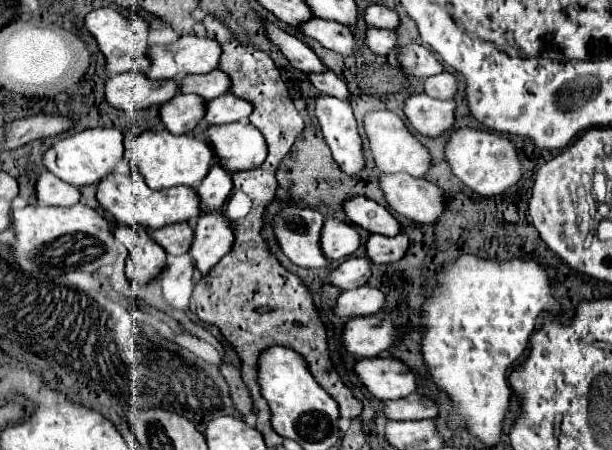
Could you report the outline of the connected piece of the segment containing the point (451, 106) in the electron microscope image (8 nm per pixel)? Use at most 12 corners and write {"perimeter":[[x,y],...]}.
{"perimeter":[[424,93],[404,113],[420,135],[440,137],[454,127],[456,101]]}

